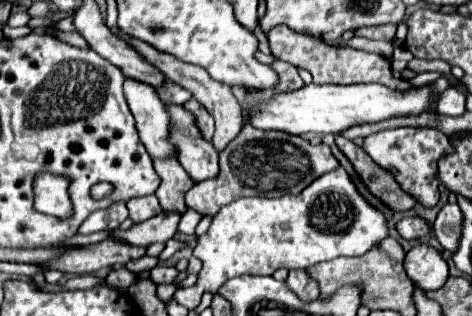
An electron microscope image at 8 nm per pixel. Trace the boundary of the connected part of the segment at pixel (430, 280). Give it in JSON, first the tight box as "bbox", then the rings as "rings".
{"bbox":[405,244,449,290],"rings":[[[417,244],[405,256],[405,270],[413,284],[421,290],[439,290],[449,276],[447,262],[429,244]]]}

